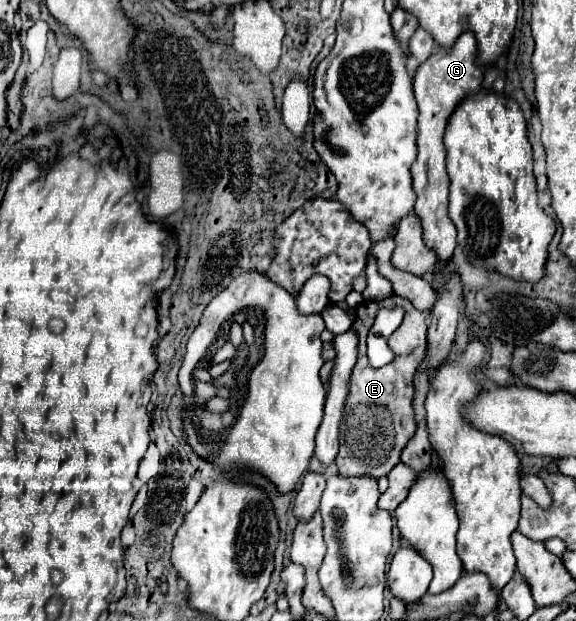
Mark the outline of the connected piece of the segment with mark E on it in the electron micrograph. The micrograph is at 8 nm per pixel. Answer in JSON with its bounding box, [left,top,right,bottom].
[336,295,430,479]

